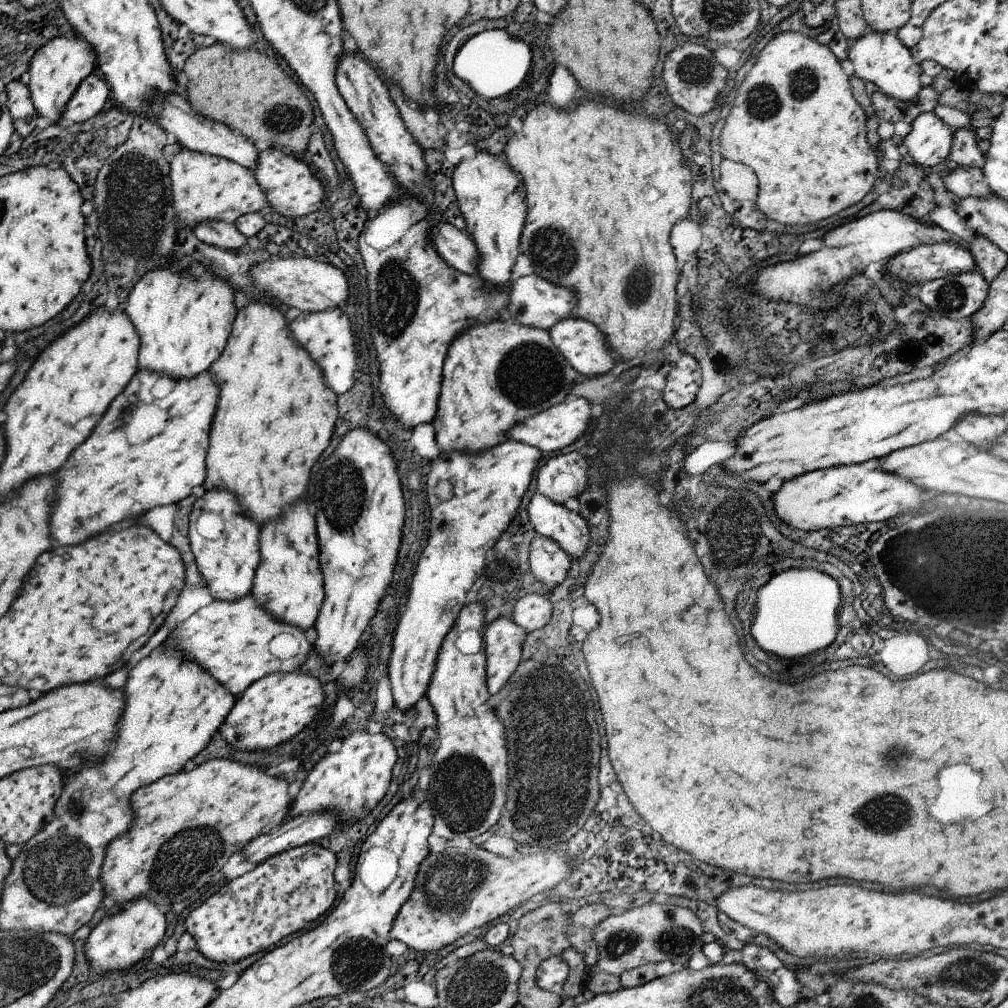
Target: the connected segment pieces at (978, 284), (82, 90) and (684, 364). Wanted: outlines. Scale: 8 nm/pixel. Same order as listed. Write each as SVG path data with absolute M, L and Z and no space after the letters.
M969 270L965 274L949 274L941 280L921 284L917 298L935 316L963 320L983 306L987 292L989 284L981 272Z
M101 74L87 76L79 84L73 100L69 100L65 104L65 110L61 112L61 120L57 120L55 124L59 124L59 122L63 122L63 124L79 122L81 124L81 122L91 120L93 116L97 116L103 110L107 98L109 98L109 90L111 90L111 86L105 82L105 78Z
M683 354L675 364L671 364L665 386L661 392L663 402L669 410L681 410L691 404L701 388L701 368L699 362L687 354Z

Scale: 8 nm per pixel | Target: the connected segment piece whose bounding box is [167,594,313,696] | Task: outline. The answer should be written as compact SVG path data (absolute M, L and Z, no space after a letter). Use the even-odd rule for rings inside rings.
M249 594L233 602L211 602L205 608L199 608L171 630L167 642L171 642L173 648L183 650L187 660L201 664L231 694L239 696L265 676L297 672L313 648L305 638L305 630L277 622L261 606L257 608Z

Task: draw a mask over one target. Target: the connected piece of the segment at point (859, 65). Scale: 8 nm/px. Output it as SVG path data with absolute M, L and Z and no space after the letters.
M875 32L875 34L863 34L855 42L849 44L847 50L847 64L853 76L861 78L865 84L873 82L879 92L893 96L895 100L907 102L917 96L917 92L923 88L919 84L919 76L923 74L919 62L913 58L911 50L905 48L895 32Z

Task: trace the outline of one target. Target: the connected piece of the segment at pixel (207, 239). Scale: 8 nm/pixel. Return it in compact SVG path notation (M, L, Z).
M217 220L197 224L193 228L193 234L199 242L205 242L209 246L223 248L223 250L239 250L241 246L247 244L247 238L237 230L235 224L217 222Z

